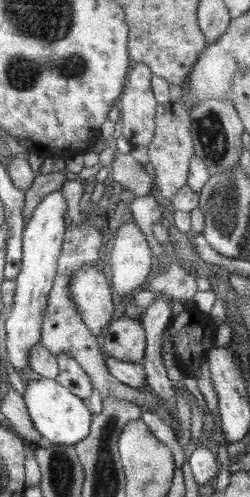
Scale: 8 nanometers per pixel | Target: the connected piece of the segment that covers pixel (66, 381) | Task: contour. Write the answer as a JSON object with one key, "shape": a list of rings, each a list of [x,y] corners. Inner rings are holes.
{"shape":[[[65,353],[58,354],[56,359],[59,372],[55,380],[75,396],[88,399],[91,396],[92,382],[81,365],[71,355]]]}

